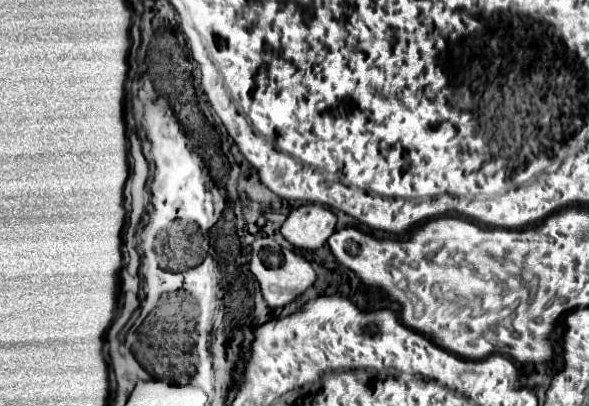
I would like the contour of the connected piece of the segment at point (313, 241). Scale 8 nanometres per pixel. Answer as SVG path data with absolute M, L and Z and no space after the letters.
M302 204L294 208L280 228L282 236L290 244L306 250L320 248L334 234L334 230L336 216L320 204Z

